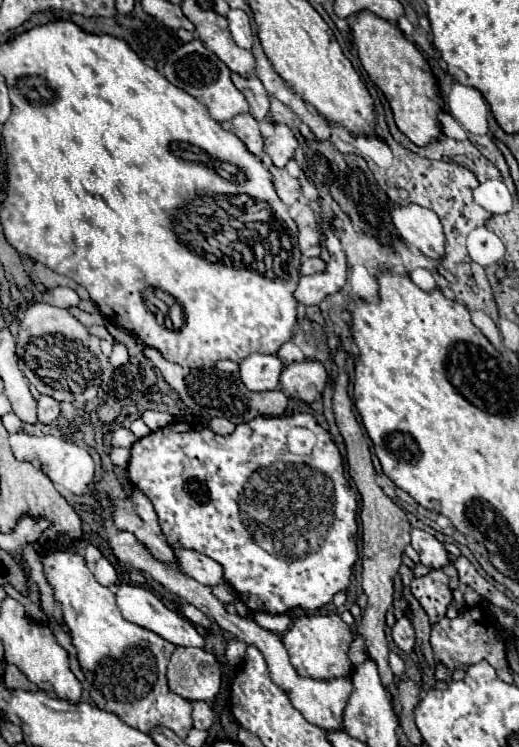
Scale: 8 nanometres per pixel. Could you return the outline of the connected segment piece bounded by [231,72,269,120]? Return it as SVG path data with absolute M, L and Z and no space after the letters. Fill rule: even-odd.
M237 72L231 74L231 80L243 92L245 100L249 102L251 116L255 116L257 120L265 120L269 112L269 98L267 98L267 92L261 80L257 76L241 76Z

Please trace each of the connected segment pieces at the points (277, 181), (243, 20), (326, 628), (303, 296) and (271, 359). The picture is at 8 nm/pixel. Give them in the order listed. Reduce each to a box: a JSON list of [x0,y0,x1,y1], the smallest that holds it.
[[271,168,301,208],[227,10,253,50],[283,614,351,680],[293,228,347,306],[239,354,283,392]]

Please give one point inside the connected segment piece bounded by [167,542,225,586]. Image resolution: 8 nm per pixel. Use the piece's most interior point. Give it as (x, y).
(190, 562)

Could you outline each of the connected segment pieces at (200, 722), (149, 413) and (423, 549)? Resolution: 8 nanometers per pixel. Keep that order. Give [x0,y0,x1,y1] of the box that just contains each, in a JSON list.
[[191,702,215,730],[141,410,173,430],[411,530,449,568]]

